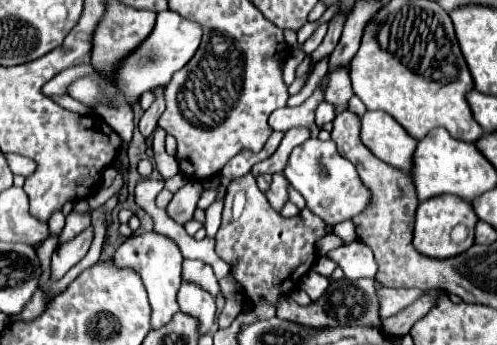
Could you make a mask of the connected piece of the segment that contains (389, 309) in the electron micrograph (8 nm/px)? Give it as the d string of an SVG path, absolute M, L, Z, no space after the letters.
M379 288L379 300L381 300L381 318L389 318L397 314L399 310L411 306L415 298L423 296L423 290L391 290L391 288Z

